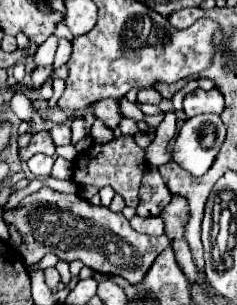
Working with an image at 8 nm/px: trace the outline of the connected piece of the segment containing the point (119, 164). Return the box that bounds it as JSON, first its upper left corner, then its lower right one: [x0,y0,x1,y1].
[74,136,148,208]

